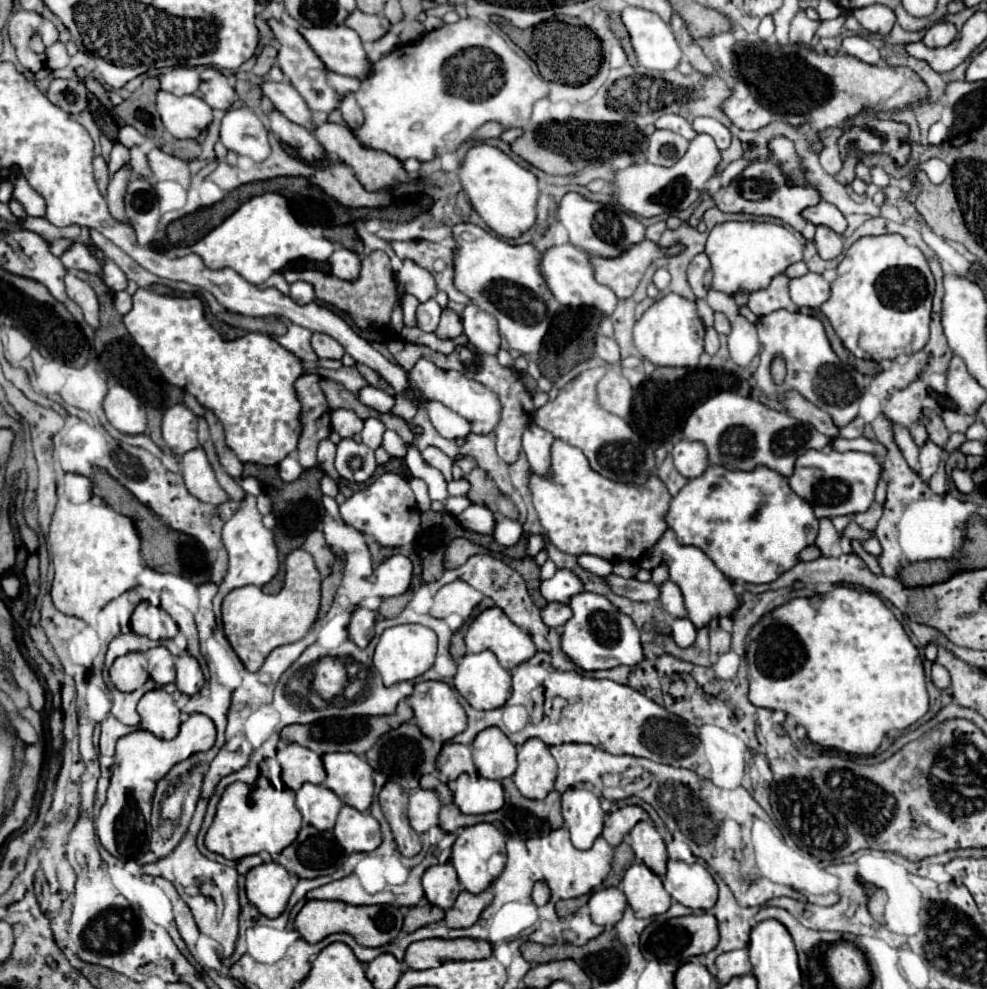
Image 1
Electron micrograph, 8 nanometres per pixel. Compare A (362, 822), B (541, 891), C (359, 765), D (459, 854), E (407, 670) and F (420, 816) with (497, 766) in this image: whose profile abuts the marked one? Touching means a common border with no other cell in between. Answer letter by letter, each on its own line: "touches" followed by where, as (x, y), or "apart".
A: apart
B: apart
C: apart
D: apart
E: apart
F: apart

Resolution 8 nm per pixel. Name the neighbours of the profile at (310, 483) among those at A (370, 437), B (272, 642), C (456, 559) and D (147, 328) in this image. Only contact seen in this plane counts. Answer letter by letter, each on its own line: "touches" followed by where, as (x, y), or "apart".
A: apart
B: touches (289, 553)
C: apart
D: touches (260, 464)

